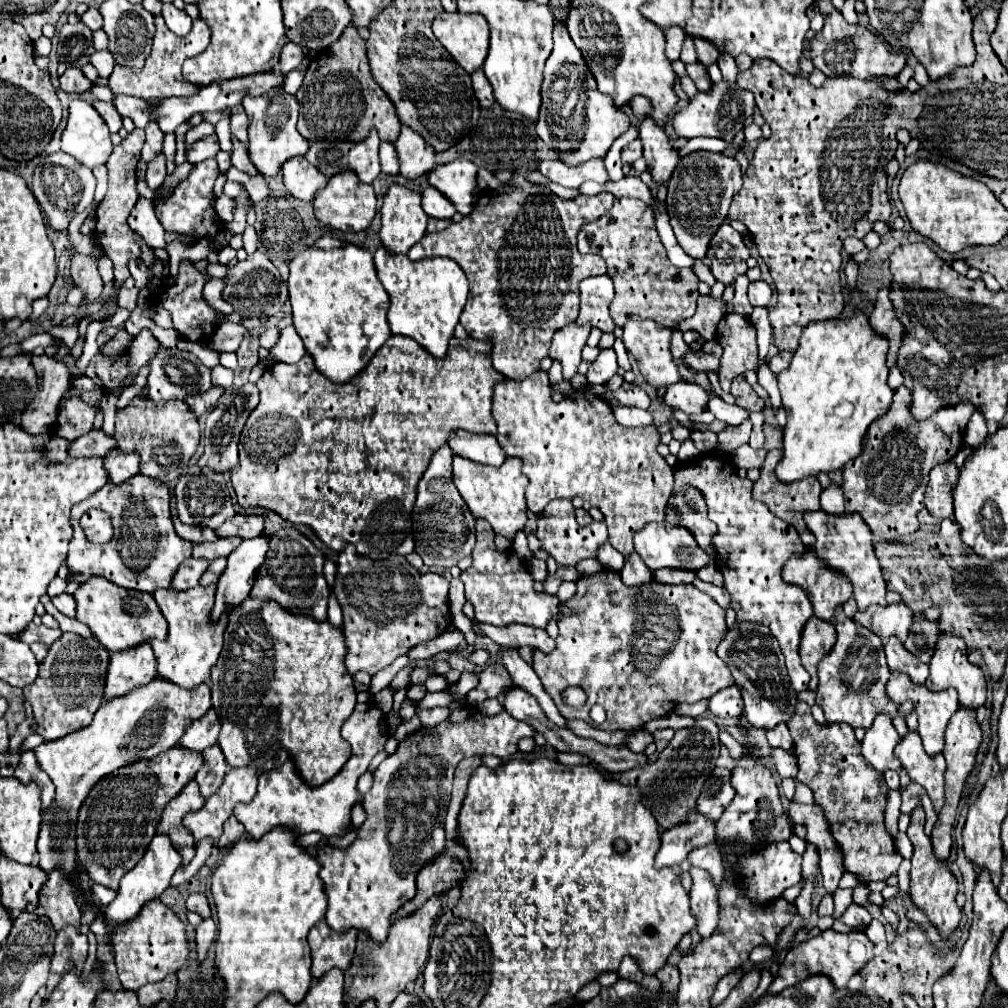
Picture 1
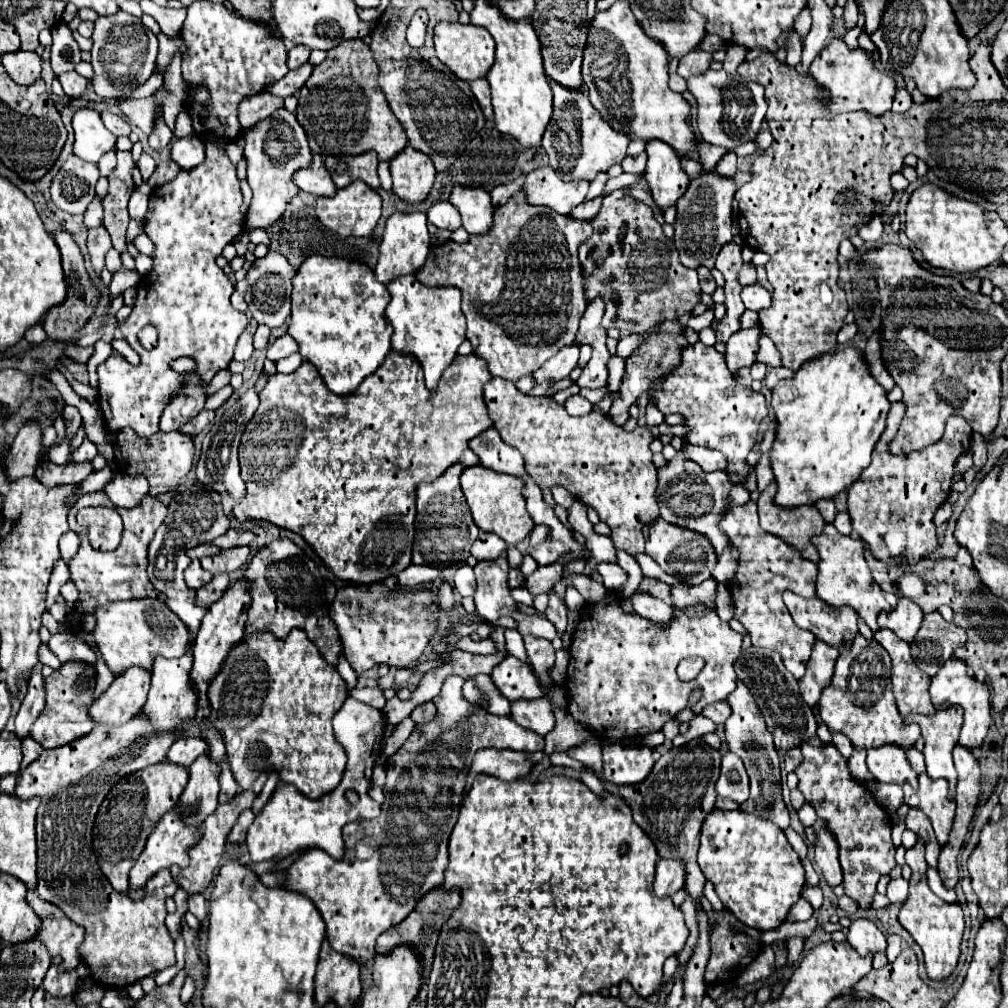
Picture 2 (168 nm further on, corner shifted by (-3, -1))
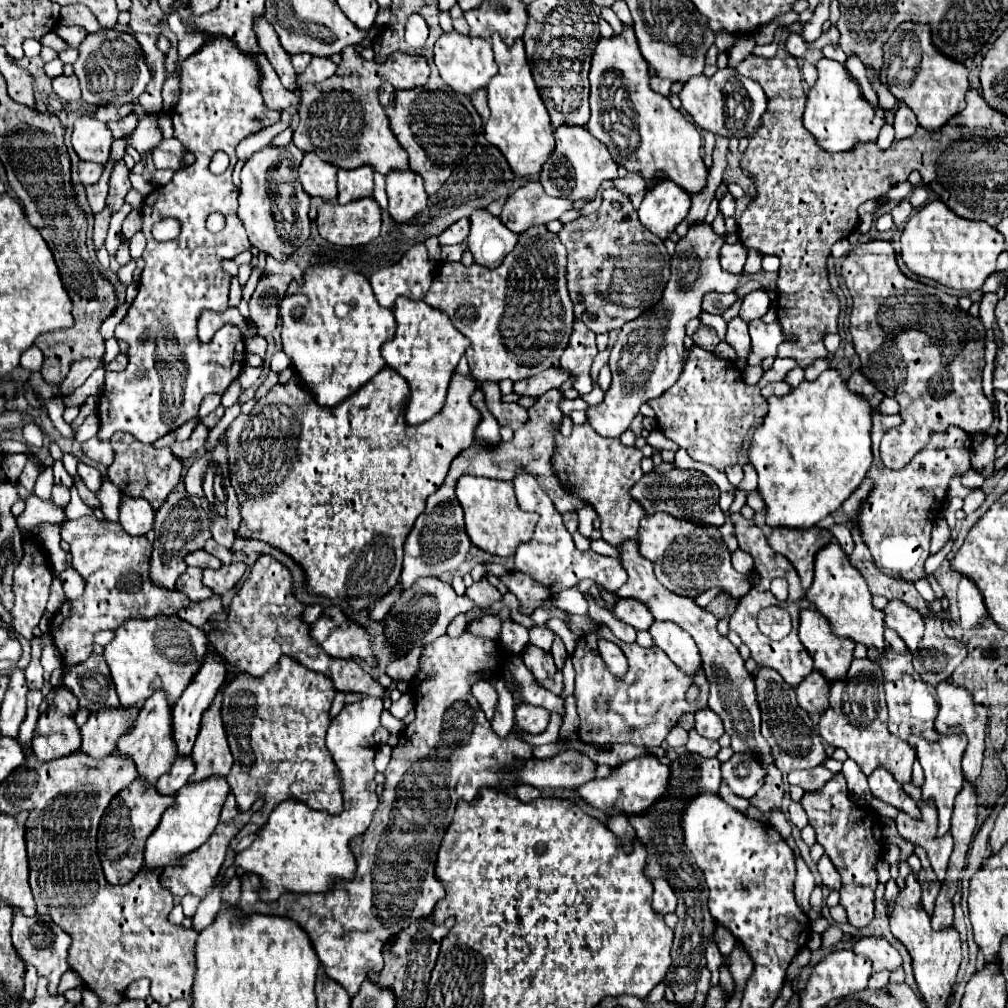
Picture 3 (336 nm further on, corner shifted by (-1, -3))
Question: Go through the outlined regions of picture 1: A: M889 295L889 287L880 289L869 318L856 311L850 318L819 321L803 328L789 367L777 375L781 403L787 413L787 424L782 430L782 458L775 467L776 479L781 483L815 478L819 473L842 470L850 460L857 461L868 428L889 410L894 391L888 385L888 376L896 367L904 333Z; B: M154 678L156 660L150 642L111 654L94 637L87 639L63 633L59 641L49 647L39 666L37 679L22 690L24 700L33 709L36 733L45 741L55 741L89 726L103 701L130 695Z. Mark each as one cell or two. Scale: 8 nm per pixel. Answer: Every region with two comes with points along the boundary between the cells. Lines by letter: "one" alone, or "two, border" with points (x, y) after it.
A: two, border (868, 318), (871, 329), (887, 343), (885, 362), (889, 371)
B: two, border (111, 654), (103, 680), (104, 700)

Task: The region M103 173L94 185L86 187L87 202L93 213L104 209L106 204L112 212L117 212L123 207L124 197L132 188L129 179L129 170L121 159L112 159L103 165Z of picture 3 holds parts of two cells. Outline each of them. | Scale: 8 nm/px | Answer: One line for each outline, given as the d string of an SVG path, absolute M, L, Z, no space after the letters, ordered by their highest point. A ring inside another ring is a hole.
M112 159L109 163L103 165L103 173L94 185L86 187L87 202L93 213L98 213L106 206L106 198L109 193L109 179L111 179L112 170L121 159Z
M123 160L117 163L112 170L111 179L109 179L109 193L106 198L106 204L112 212L117 212L123 207L124 197L132 188L129 179L129 170Z

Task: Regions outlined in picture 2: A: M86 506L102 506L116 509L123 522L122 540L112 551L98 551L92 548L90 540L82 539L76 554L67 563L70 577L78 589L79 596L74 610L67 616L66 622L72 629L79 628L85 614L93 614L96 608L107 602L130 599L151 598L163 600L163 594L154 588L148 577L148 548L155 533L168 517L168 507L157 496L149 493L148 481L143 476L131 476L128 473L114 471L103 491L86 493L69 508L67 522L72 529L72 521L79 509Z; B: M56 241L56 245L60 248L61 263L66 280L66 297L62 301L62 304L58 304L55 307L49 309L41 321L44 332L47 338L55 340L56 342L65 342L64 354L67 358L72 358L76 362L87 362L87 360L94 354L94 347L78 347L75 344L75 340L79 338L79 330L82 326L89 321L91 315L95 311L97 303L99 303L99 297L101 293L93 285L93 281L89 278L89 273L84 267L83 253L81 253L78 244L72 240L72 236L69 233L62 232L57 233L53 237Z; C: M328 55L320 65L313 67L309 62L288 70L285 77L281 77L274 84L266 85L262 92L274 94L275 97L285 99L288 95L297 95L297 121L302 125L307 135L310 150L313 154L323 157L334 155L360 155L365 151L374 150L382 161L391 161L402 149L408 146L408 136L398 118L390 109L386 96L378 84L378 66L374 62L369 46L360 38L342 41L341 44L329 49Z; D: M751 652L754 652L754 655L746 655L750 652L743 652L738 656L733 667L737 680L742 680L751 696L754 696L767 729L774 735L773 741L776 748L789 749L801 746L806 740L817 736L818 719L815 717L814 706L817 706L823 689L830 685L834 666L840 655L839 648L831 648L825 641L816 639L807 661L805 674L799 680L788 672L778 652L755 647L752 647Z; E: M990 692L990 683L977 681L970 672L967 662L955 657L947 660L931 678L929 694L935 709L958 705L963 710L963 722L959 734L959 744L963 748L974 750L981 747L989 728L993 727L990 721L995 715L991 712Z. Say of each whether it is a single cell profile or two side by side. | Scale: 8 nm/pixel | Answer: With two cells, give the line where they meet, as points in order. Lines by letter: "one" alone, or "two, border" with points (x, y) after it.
A: two, border (103, 489), (110, 500), (119, 507), (132, 507), (139, 503), (140, 499), (148, 491)
B: one
C: two, border (314, 67), (305, 81), (296, 94)
D: two, border (799, 680), (798, 689), (800, 696), (813, 708)
E: one

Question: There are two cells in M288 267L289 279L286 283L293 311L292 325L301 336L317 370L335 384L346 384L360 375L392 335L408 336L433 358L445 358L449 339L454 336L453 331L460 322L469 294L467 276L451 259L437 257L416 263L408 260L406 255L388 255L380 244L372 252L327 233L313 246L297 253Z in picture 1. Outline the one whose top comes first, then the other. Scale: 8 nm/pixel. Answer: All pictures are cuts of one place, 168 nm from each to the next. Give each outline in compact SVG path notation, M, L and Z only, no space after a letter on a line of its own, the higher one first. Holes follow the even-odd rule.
M325 233L313 246L297 253L288 267L289 279L286 283L293 311L292 325L320 374L335 384L346 384L360 375L374 354L392 336L387 322L390 298L377 276L374 253Z
M380 244L375 246L373 253L377 276L390 298L387 322L392 335L408 336L433 358L445 358L448 352L449 339L454 336L453 331L457 323L460 322L460 315L463 313L468 300L469 283L463 270L453 260L443 257L424 259L416 263L408 260L406 255L388 255L388 252L384 251Z

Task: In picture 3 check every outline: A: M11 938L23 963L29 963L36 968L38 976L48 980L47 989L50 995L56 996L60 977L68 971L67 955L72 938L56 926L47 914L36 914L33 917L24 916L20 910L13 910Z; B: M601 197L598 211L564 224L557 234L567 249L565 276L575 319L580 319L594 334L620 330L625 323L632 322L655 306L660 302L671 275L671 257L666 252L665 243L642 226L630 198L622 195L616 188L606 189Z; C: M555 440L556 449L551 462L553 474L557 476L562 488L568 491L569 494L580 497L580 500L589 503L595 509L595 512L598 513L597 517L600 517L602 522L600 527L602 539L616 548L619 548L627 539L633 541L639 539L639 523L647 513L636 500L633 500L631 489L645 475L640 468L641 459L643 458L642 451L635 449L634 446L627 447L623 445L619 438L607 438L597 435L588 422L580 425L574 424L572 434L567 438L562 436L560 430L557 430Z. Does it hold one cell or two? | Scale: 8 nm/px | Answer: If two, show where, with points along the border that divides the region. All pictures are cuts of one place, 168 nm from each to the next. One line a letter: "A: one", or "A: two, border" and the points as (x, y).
A: one
B: one
C: one

